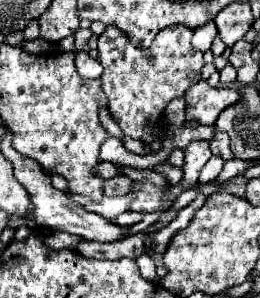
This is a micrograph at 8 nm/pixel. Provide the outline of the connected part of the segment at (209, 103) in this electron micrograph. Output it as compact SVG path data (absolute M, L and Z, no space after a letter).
M198 81L186 93L186 101L190 105L186 111L188 119L196 119L204 125L212 125L226 107L242 101L242 95L238 89L226 89L226 87L216 89L210 87L206 81Z

